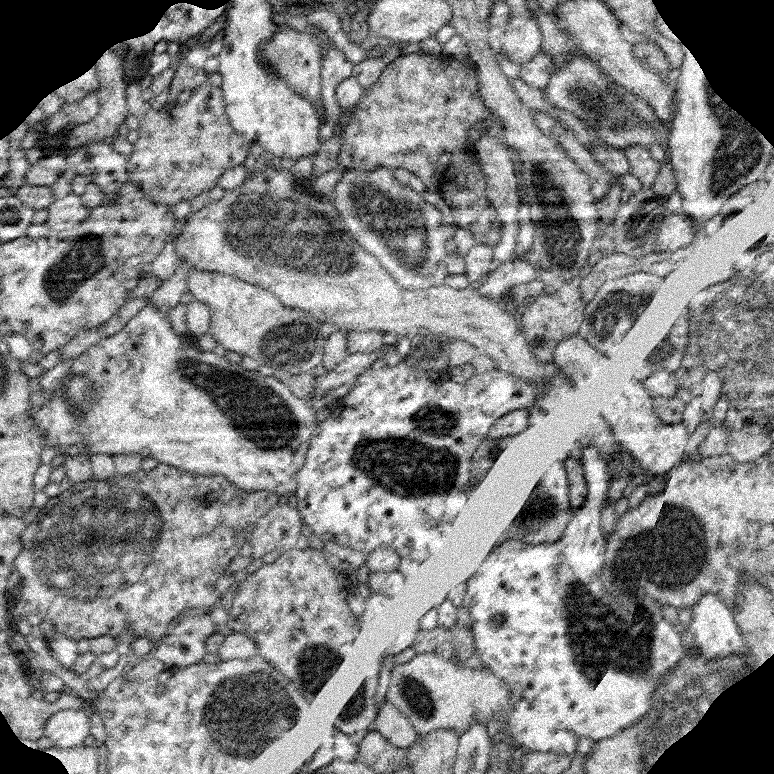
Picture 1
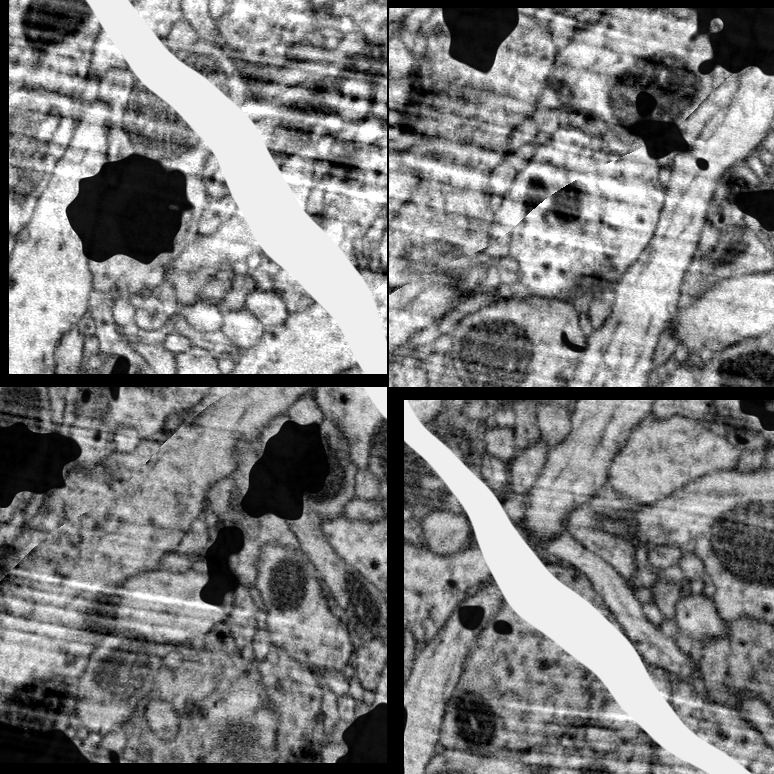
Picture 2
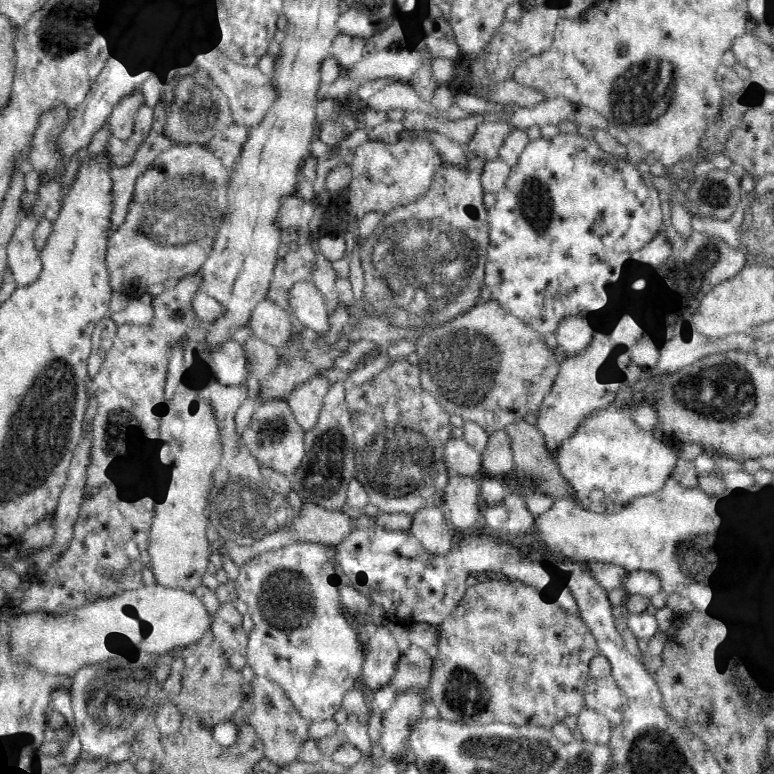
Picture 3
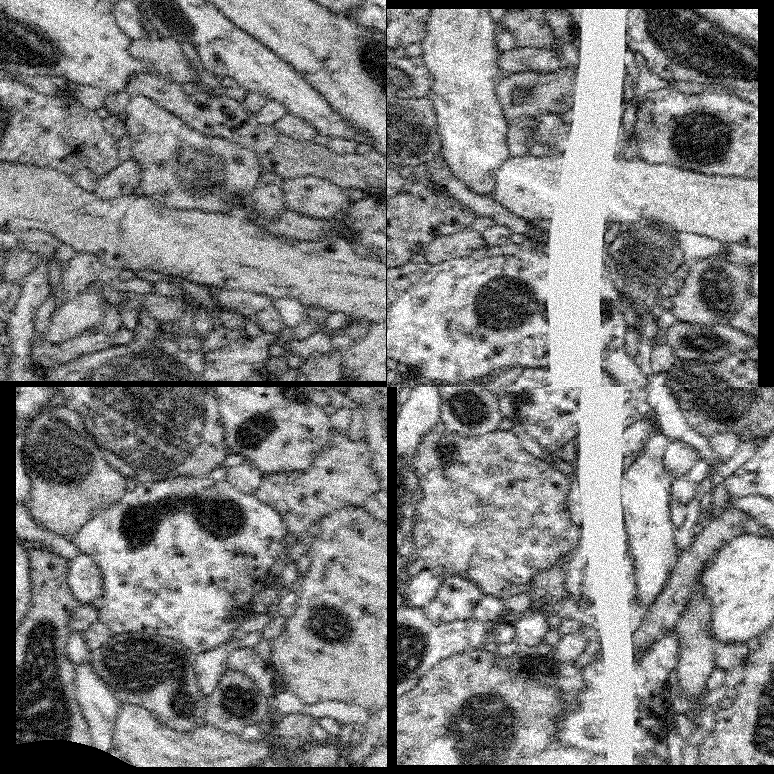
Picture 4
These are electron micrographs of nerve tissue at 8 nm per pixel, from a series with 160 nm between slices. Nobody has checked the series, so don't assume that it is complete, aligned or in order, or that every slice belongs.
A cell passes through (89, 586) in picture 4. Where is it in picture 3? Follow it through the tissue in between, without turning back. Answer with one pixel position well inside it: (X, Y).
(575, 334)

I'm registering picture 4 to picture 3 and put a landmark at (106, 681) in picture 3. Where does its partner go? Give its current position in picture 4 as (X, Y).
(421, 120)

